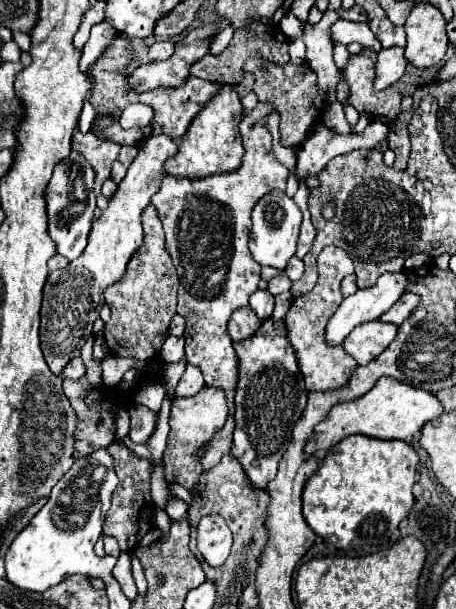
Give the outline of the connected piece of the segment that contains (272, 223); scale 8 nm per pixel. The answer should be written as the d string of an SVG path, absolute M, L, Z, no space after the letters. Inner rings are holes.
M279 191L267 193L267 197L261 197L261 201L253 209L253 229L249 239L249 249L253 259L259 265L269 265L283 271L287 267L287 261L295 255L299 225L301 225L301 213L291 197Z

